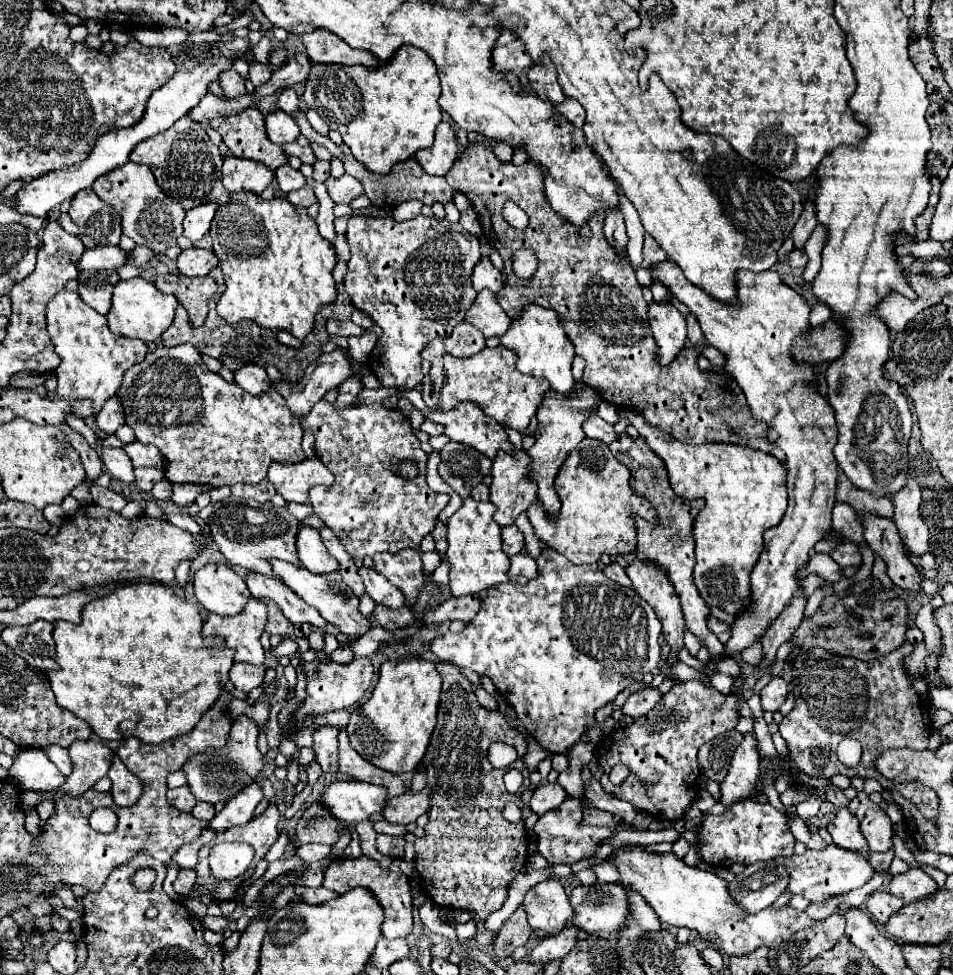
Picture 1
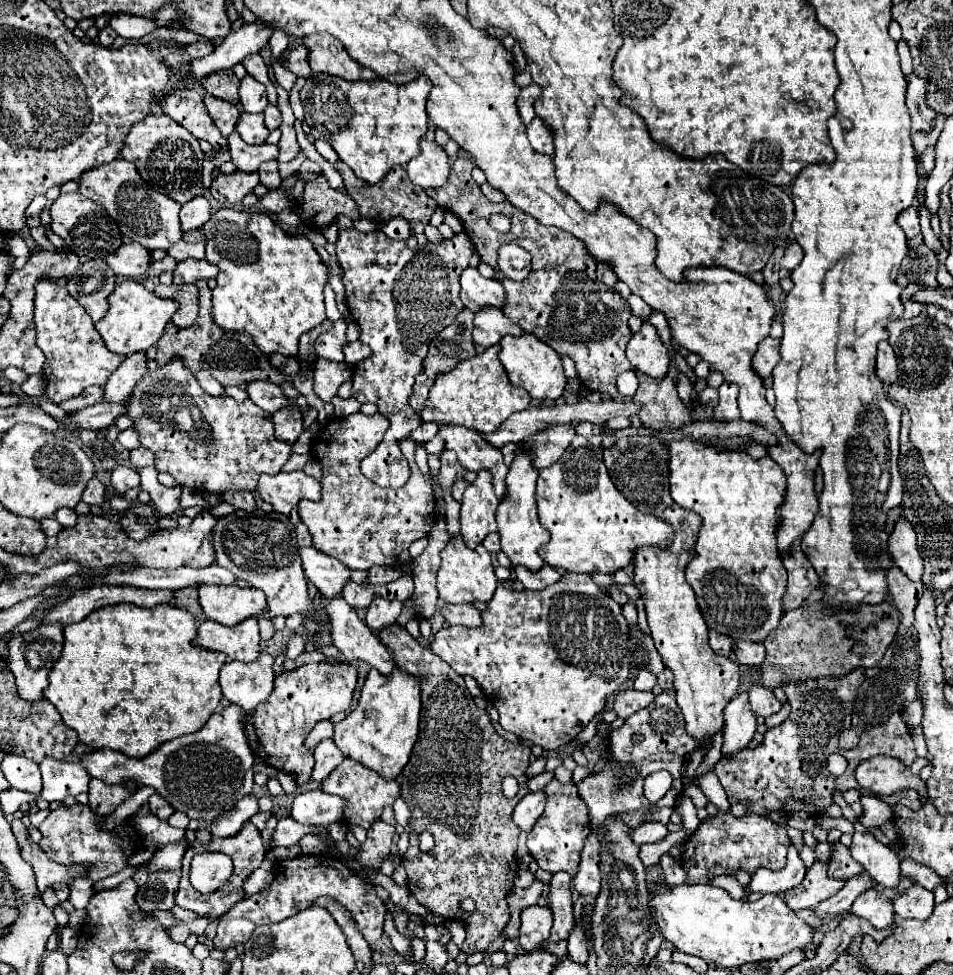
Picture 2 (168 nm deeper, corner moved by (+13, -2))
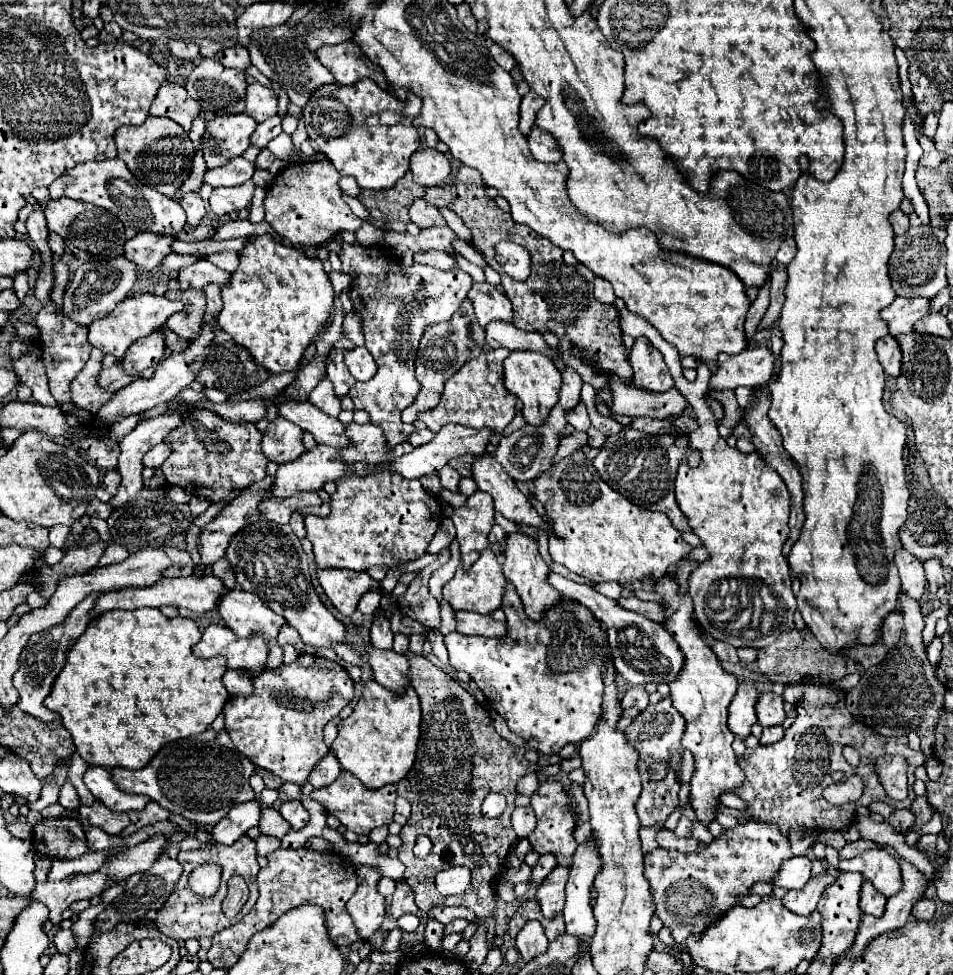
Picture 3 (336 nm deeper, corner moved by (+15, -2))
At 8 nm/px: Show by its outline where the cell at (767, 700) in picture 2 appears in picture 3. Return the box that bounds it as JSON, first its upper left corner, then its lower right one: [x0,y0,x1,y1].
[756,693,786,727]

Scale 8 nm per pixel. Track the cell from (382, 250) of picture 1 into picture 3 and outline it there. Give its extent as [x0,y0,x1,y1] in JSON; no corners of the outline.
[338,243,472,447]

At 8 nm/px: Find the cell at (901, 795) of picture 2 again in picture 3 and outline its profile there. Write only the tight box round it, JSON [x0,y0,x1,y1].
[736,685,926,837]

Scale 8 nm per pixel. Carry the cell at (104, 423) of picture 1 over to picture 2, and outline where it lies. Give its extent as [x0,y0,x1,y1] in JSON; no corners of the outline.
[104,353,146,403]

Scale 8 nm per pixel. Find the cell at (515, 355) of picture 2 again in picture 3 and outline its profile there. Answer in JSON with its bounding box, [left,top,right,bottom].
[504,351,562,425]

